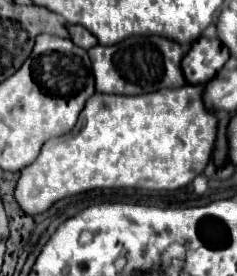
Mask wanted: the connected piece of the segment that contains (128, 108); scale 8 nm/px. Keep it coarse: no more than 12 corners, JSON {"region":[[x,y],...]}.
{"region":[[202,85],[94,93],[22,169],[36,215],[92,189],[172,191],[212,159]]}

